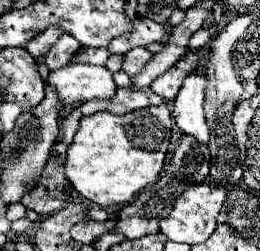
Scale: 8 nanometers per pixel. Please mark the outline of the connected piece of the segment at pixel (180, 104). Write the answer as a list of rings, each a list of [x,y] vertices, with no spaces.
[[[189,74],[173,102],[173,118],[183,134],[193,136],[197,142],[209,142],[209,128],[203,114],[205,102],[205,74]]]

